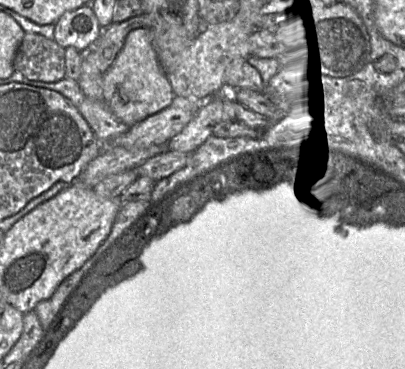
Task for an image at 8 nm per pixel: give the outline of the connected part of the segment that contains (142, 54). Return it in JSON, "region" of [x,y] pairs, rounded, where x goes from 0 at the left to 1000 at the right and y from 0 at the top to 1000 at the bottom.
{"region":[[[368,76],[323,81],[309,117],[254,206],[254,276],[321,344],[417,287],[435,255],[375,125]]]}

